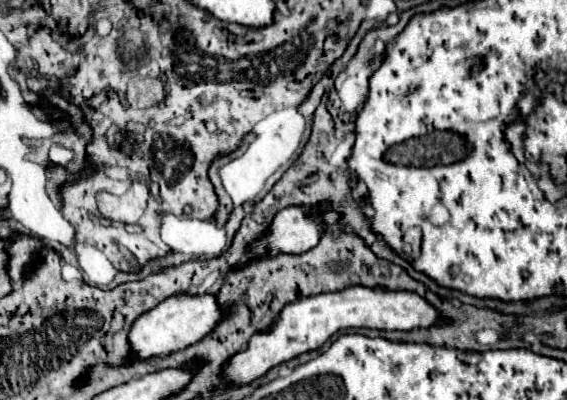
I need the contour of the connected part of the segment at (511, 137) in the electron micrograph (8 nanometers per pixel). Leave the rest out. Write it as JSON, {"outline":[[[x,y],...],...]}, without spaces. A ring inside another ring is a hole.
{"outline":[[[510,123],[505,126],[504,138],[510,145],[511,151],[518,151],[518,158],[523,158],[524,153],[524,123]]]}

